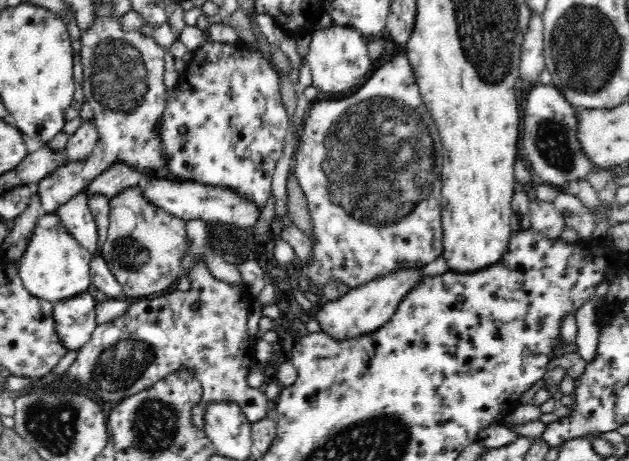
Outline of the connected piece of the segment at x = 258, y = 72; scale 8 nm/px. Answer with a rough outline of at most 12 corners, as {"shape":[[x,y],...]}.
{"shape":[[203,42],[170,91],[170,177],[259,208],[287,143],[278,72]]}

